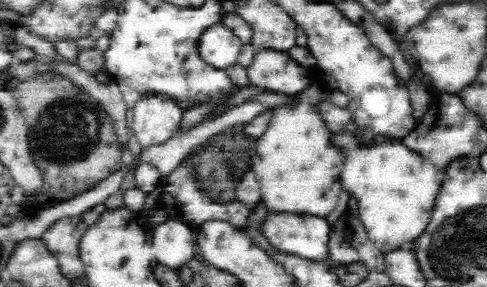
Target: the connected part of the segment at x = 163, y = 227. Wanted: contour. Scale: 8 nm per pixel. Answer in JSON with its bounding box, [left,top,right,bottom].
[149,219,196,270]

